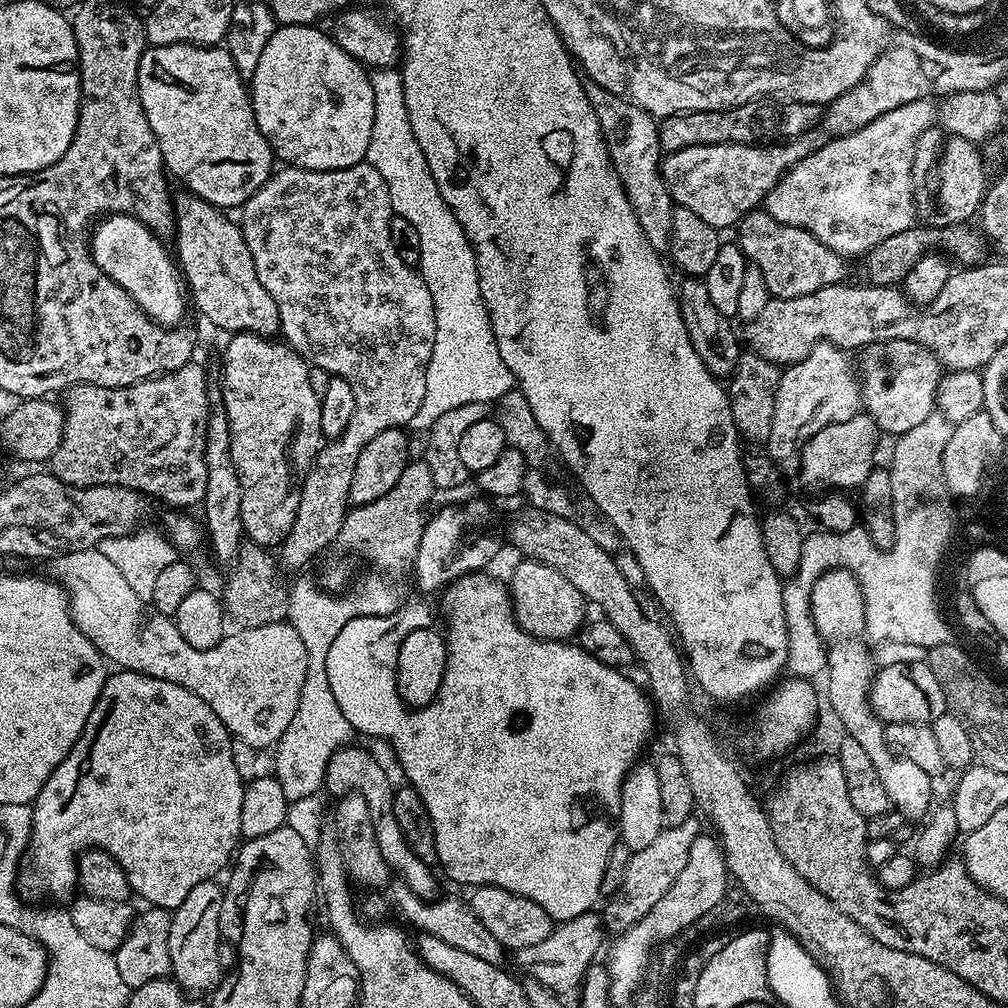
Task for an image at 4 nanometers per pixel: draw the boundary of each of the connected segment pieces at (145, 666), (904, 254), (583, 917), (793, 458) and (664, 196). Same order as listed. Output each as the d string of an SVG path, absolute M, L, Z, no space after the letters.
M87 548L77 552L65 552L63 556L55 557L51 564L53 572L51 572L51 575L55 577L60 587L64 589L65 596L68 597L68 610L72 614L72 621L78 626L78 630L83 636L100 651L105 661L112 663L113 660L116 663L115 667L125 672L141 672L144 676L162 678L166 682L174 682L178 686L198 694L198 698L202 698L202 702L206 702L206 706L210 706L210 710L214 710L214 714L218 714L220 721L226 725L235 739L250 742L250 746L254 746L257 750L271 749L280 740L282 730L286 730L286 726L290 726L290 718L294 718L294 710L298 710L298 702L302 698L302 684L306 682L306 674L308 673L306 646L302 646L302 638L298 638L298 630L294 630L292 624L281 622L266 626L254 626L253 628L242 628L233 631L233 636L232 633L225 635L220 644L210 650L194 650L194 646L190 646L190 642L186 642L186 638L182 638L182 634L178 634L175 619L171 616L163 616L156 608L152 607L151 603L138 598L138 594L134 594L133 588L127 584L126 578L122 578L122 574L118 569L106 559L106 554L102 554L96 548Z
M972 222L951 224L945 228L913 226L902 230L902 234L894 234L893 237L886 238L886 242L874 246L867 252L862 260L865 270L868 271L867 283L873 286L903 285L906 274L910 274L910 270L914 270L918 258L927 256L933 250L939 250L943 255L955 261L957 265L975 266L985 263L987 256L984 255L988 250L990 251L990 244L981 229Z
M593 910L586 914L578 914L578 918L557 923L553 927L550 938L542 938L534 946L515 949L516 964L525 973L527 979L542 982L550 991L557 994L564 992L574 993L584 983L584 976L592 964L597 963L598 955L605 947L604 936L606 937L606 924L601 913Z
M826 342L818 343L806 358L789 365L782 373L775 394L775 408L766 454L786 476L801 469L803 451L811 437L834 422L846 422L861 415L862 384L857 369L845 349Z
M589 83L587 89L594 114L598 114L598 126L604 135L606 150L622 182L626 198L638 218L638 226L642 226L650 246L654 246L656 252L667 253L672 242L674 201L664 181L657 117L650 115L645 108L607 92L602 86Z

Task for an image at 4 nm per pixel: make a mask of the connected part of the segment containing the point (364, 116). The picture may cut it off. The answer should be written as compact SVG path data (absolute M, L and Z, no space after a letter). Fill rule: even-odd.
M285 24L277 27L276 32L266 42L266 50L262 50L262 59L258 62L258 70L254 70L250 81L250 95L252 97L252 109L256 115L258 126L262 134L271 144L273 153L277 157L284 159L285 165L294 168L305 168L307 172L325 172L326 170L338 170L339 168L349 168L355 164L365 163L370 146L370 129L374 127L374 86L369 69L365 65L359 64L346 50L342 50L331 35L328 36L320 29L320 26L311 24Z

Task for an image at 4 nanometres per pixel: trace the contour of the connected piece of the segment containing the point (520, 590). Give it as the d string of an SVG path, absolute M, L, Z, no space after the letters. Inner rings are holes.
M524 558L519 562L521 564L513 570L512 584L510 583L512 613L516 616L518 626L537 640L567 641L575 637L586 620L584 596L574 590L574 586L570 586L570 582L566 582L558 570L546 566L542 561Z

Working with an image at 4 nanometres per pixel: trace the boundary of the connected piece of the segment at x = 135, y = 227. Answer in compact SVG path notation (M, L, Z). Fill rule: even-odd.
M107 215L91 229L92 261L156 324L176 326L184 316L186 288L173 259L164 250L161 237L132 216ZM169 256L169 258L168 258Z

